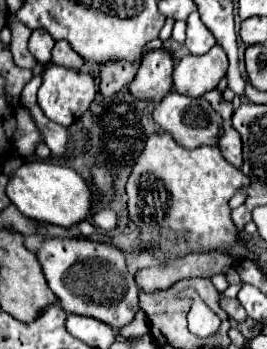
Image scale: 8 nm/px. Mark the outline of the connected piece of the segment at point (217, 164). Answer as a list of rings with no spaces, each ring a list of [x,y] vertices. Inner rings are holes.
[[[154,132],[148,136],[130,176],[126,182],[126,194],[128,194],[128,212],[130,220],[136,222],[140,228],[140,238],[146,248],[152,248],[156,258],[168,258],[172,254],[184,256],[190,250],[222,250],[226,252],[228,246],[232,246],[238,238],[238,232],[234,228],[234,222],[230,220],[230,206],[228,200],[248,184],[250,180],[232,164],[224,160],[220,150],[216,146],[200,146],[194,150],[188,150],[180,146],[170,134],[166,132]],[[162,186],[168,194],[168,198],[162,198]]]

